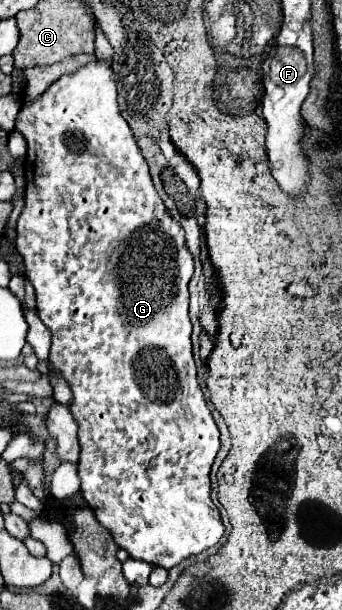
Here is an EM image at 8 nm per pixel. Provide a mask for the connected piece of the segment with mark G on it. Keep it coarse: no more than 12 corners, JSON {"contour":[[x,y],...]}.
{"contour":[[102,58],[26,102],[16,248],[132,558],[216,546],[184,230]]}

